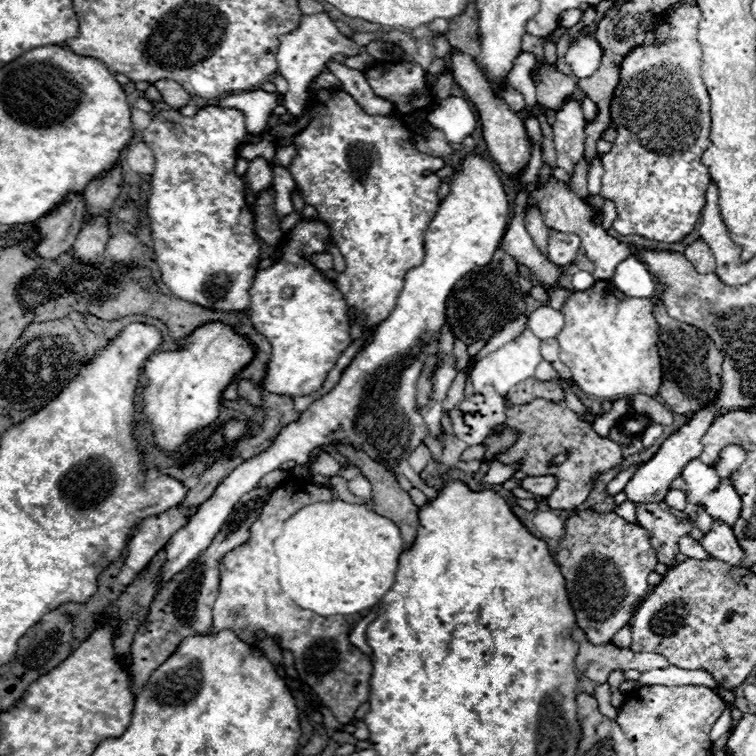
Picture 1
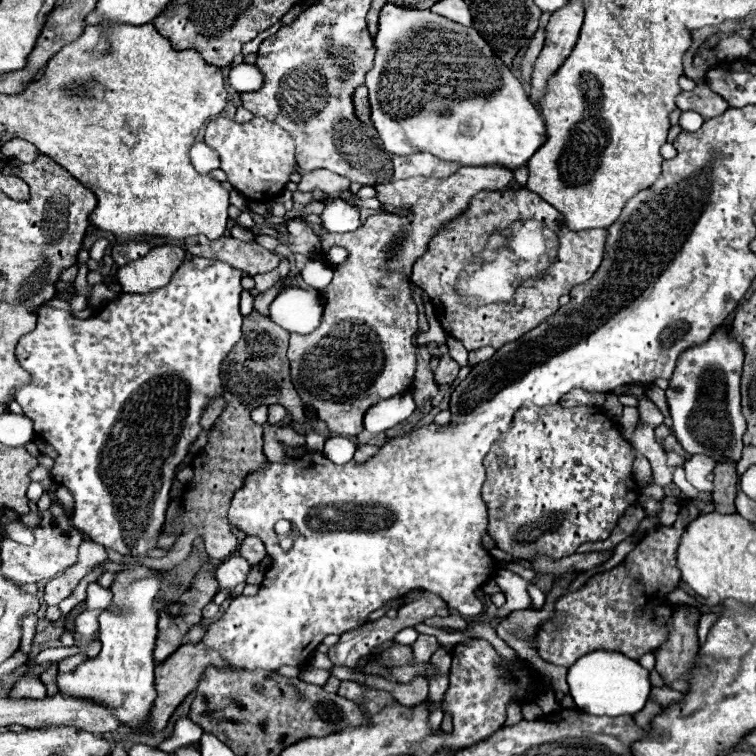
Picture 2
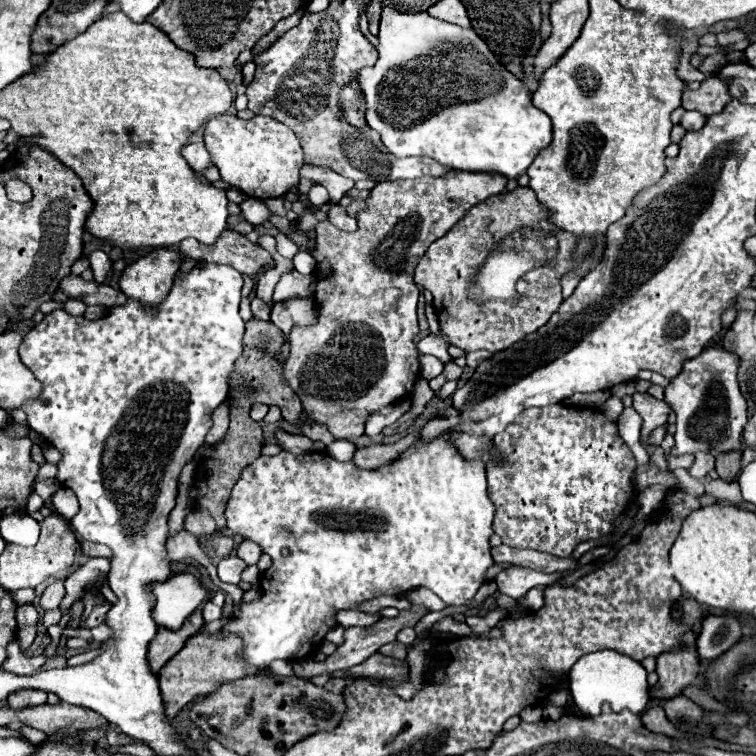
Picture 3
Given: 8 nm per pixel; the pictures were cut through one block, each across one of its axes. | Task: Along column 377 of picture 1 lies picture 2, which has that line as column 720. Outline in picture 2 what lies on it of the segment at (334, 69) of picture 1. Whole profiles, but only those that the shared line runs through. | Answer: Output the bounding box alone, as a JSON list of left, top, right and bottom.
[676,84,730,120]

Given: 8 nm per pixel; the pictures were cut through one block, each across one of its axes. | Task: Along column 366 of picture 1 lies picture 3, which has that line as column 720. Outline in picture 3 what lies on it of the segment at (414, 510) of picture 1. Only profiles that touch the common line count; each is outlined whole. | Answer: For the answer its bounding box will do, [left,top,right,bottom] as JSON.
[716,452,742,482]

